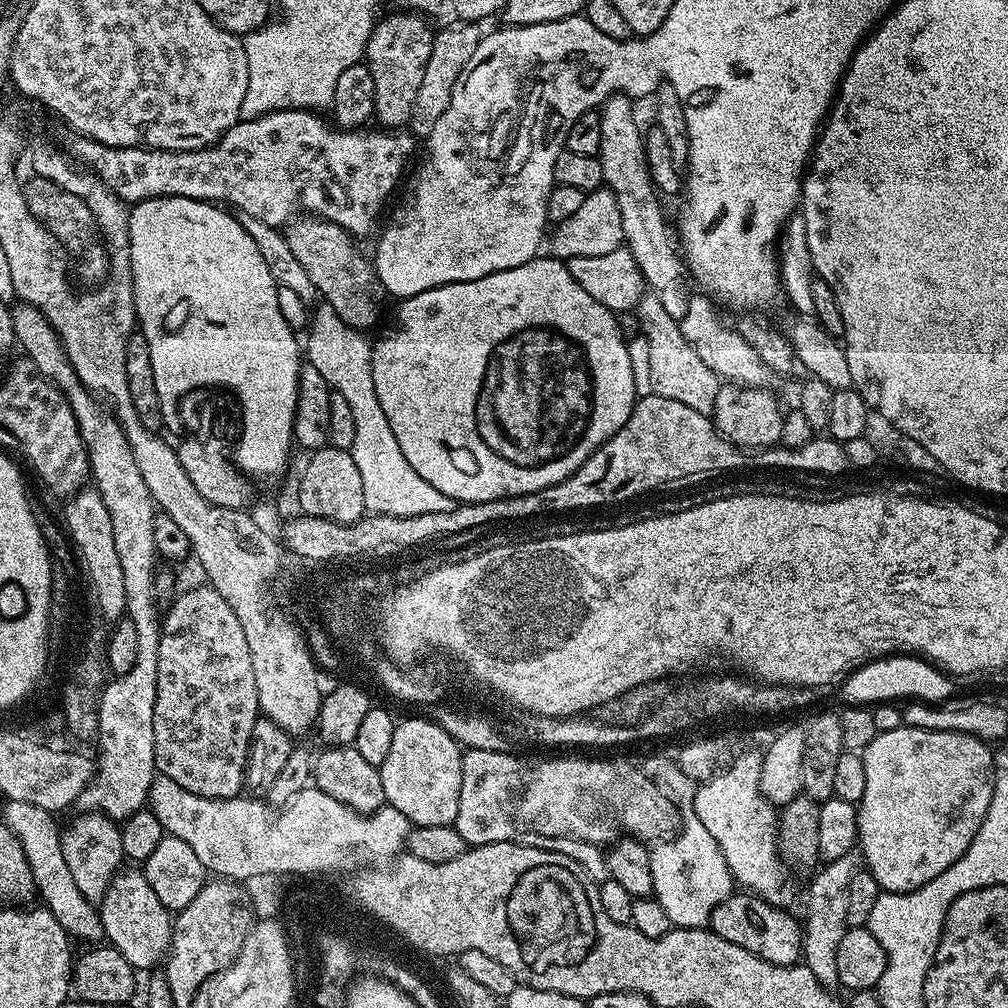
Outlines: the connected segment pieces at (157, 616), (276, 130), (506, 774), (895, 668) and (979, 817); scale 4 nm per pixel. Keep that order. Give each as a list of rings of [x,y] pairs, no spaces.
[[[17,303],[12,308],[12,335],[15,343],[24,347],[33,369],[48,380],[66,398],[70,410],[74,410],[74,418],[78,422],[78,430],[82,434],[82,442],[88,451],[88,466],[94,487],[110,510],[110,522],[114,525],[114,546],[118,549],[118,559],[122,565],[122,579],[126,585],[126,618],[134,622],[134,634],[138,638],[138,654],[134,658],[134,666],[126,670],[126,674],[109,679],[100,694],[97,710],[98,743],[100,742],[100,757],[96,756],[94,788],[100,791],[96,804],[101,813],[111,816],[116,822],[123,822],[149,803],[148,792],[157,777],[156,759],[154,758],[154,702],[158,694],[158,646],[160,645],[160,626],[162,623],[161,609],[156,609],[156,592],[158,582],[152,571],[156,568],[158,557],[154,546],[154,518],[158,505],[152,499],[150,486],[146,486],[142,478],[142,470],[138,470],[138,462],[134,462],[134,450],[130,450],[130,442],[126,442],[126,434],[116,421],[115,415],[100,409],[101,401],[89,389],[80,383],[78,374],[70,362],[64,349],[64,342],[58,333],[52,329],[50,322],[32,304]]]
[[[281,108],[278,112],[268,112],[253,120],[239,119],[209,148],[189,152],[161,148],[111,148],[88,136],[80,136],[71,155],[76,155],[75,159],[81,165],[87,166],[128,206],[159,196],[181,196],[227,206],[237,213],[245,212],[279,229],[296,218],[291,216],[298,215],[301,208],[304,212],[313,212],[310,213],[313,217],[344,228],[353,237],[364,236],[375,226],[384,199],[395,190],[404,172],[404,163],[416,148],[417,137],[408,130],[368,133],[364,130],[345,130],[333,127],[320,116],[323,115],[306,108]]]
[[[507,751],[481,752],[479,755],[469,755],[464,760],[462,790],[458,790],[458,814],[454,827],[458,834],[462,834],[465,845],[477,848],[517,839],[516,824],[504,809],[504,803],[512,796],[511,788],[520,784],[520,768],[515,758],[508,755]]]
[[[892,654],[867,661],[857,667],[842,683],[840,696],[848,706],[866,706],[870,702],[882,702],[894,698],[906,698],[923,703],[943,703],[955,693],[954,683],[937,667],[925,659],[910,654]]]
[[[899,727],[892,728],[889,732],[877,731],[876,737],[862,749],[866,766],[866,790],[862,790],[862,798],[857,811],[858,852],[867,871],[872,873],[872,877],[879,882],[881,889],[885,892],[918,890],[922,886],[926,886],[926,882],[938,878],[938,874],[942,874],[942,870],[955,869],[960,864],[962,856],[969,853],[970,842],[974,842],[974,834],[978,834],[978,830],[986,818],[986,810],[990,810],[994,779],[993,749],[988,749],[991,747],[985,741],[979,740],[977,736],[967,736],[965,732],[932,732],[928,728]]]

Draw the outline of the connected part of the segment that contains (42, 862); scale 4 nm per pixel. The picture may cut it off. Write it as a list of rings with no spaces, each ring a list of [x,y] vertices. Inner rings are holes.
[[[6,800],[4,806],[2,822],[19,838],[37,893],[43,898],[43,905],[54,914],[54,918],[68,932],[69,937],[77,941],[86,940],[88,944],[99,943],[105,937],[99,911],[84,898],[81,890],[75,885],[74,878],[71,877],[66,858],[62,855],[62,830],[55,820],[57,817],[46,809],[27,802]]]

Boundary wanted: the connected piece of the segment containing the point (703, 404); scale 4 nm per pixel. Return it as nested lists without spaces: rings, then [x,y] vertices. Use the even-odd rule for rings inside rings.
[[[648,292],[641,296],[634,309],[634,316],[638,318],[641,335],[648,342],[652,393],[677,400],[701,415],[710,416],[722,382],[702,362],[702,358],[698,357],[698,352],[690,346],[686,338],[682,337],[679,321],[673,316],[671,309],[656,295]]]

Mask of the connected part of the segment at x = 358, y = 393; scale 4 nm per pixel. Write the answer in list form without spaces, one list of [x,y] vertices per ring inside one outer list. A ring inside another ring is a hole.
[[[329,306],[322,307],[320,313],[315,313],[314,319],[310,324],[310,333],[312,332],[312,341],[306,344],[306,360],[307,363],[312,364],[315,369],[322,374],[326,382],[329,384],[332,392],[342,394],[346,398],[347,405],[350,406],[351,415],[354,417],[354,442],[351,449],[352,458],[356,466],[358,466],[359,477],[362,478],[362,495],[365,499],[365,506],[369,513],[376,513],[378,515],[392,515],[392,516],[414,516],[420,514],[432,514],[435,511],[446,512],[450,511],[454,502],[446,494],[442,494],[438,490],[434,490],[434,486],[430,486],[430,482],[426,482],[426,478],[421,478],[416,471],[410,466],[410,462],[406,462],[406,454],[402,454],[402,446],[398,446],[398,438],[394,438],[394,430],[390,430],[390,422],[386,422],[386,414],[382,410],[382,402],[378,402],[378,390],[374,390],[374,374],[372,373],[372,344],[367,340],[363,331],[357,331],[355,328],[350,328],[340,320],[335,310]]]

